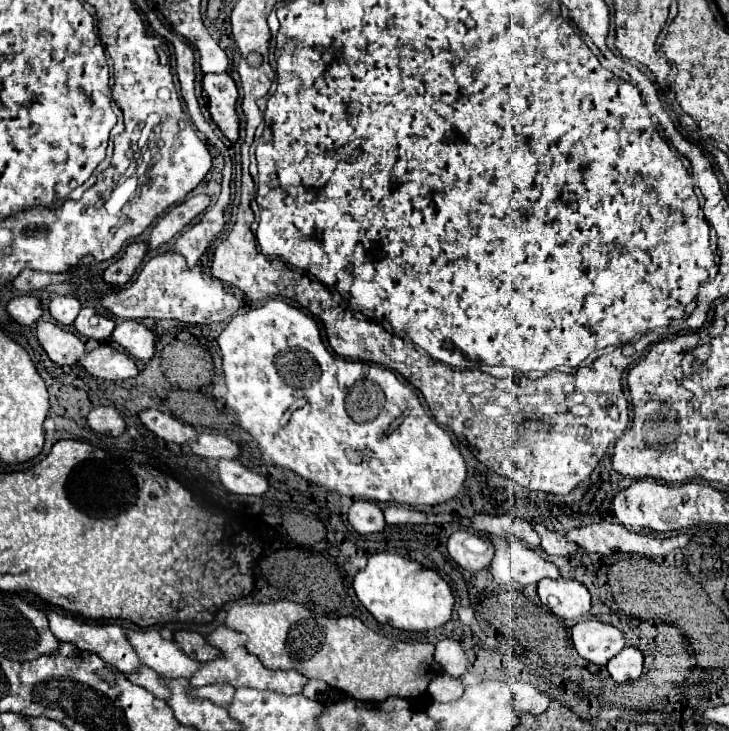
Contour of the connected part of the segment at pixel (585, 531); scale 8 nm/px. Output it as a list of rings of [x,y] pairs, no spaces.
[[[590,524],[582,528],[574,528],[566,534],[570,542],[576,542],[584,552],[596,552],[600,556],[608,556],[612,552],[626,552],[626,554],[640,554],[648,558],[662,558],[676,548],[686,546],[688,536],[674,536],[674,538],[654,538],[644,534],[634,534],[626,530],[622,524]]]

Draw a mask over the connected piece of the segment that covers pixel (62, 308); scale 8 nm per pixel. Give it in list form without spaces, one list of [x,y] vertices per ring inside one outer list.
[[[54,296],[50,302],[52,318],[64,326],[70,326],[76,320],[80,308],[82,306],[74,296]]]

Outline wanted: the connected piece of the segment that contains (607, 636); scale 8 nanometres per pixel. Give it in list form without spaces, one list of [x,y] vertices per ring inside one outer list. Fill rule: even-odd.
[[[594,620],[578,622],[570,630],[570,638],[576,652],[584,660],[594,662],[598,666],[606,666],[608,660],[614,658],[626,646],[624,636],[618,628]]]

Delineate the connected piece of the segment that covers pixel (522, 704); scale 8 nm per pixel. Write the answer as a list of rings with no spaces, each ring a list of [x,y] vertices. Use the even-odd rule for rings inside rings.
[[[514,682],[512,684],[512,694],[514,694],[514,710],[516,714],[540,714],[542,710],[548,708],[550,700],[540,694],[532,684],[522,684],[522,682]]]

